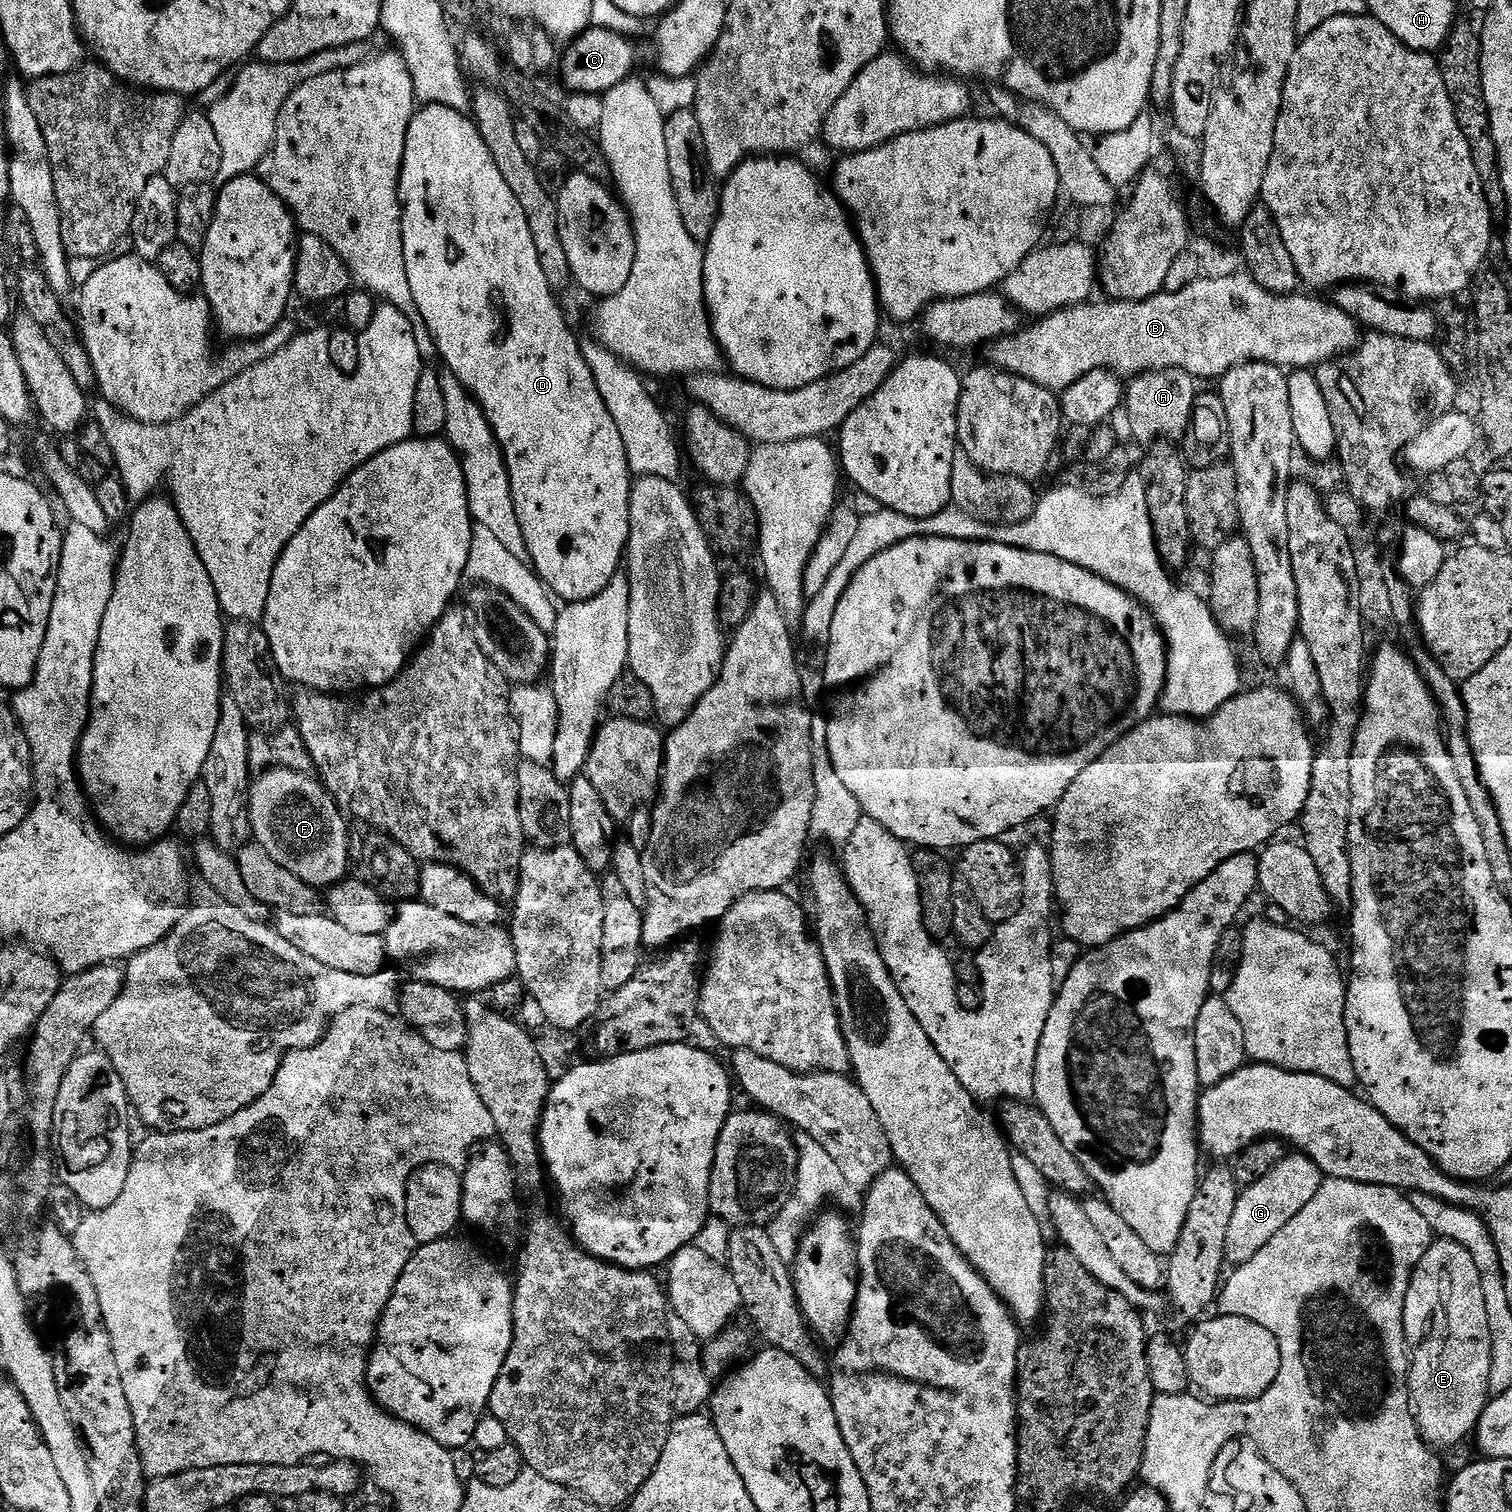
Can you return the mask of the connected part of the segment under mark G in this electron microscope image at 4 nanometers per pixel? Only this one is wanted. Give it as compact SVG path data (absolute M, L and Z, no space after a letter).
M1290 1154L1266 1178L1258 1178L1258 1182L1247 1185L1238 1198L1238 1206L1234 1206L1234 1215L1226 1234L1225 1261L1229 1265L1239 1266L1250 1262L1254 1254L1264 1251L1267 1244L1272 1243L1275 1236L1280 1235L1282 1226L1314 1198L1325 1187L1326 1177L1312 1159L1303 1154Z

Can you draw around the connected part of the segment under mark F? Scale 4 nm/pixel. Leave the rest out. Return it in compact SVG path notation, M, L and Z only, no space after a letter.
M275 766L261 772L264 773L261 776L259 773L252 781L250 800L252 835L255 843L261 844L266 854L270 854L274 862L278 862L278 866L286 866L290 874L302 878L302 882L306 882L311 888L327 890L333 884L340 883L349 875L352 855L348 845L350 824L336 799L315 775L307 772L295 772L289 768Z

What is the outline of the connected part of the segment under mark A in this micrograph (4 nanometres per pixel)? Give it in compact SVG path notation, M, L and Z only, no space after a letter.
M1166 368L1162 371L1152 371L1152 372L1144 372L1140 376L1133 377L1129 384L1127 385L1127 388L1125 389L1125 403L1124 403L1124 414L1127 414L1128 416L1128 424L1130 427L1132 427L1133 434L1140 440L1144 440L1143 442L1149 441L1151 439L1150 432L1154 432L1154 436L1158 438L1165 438L1165 439L1175 439L1178 437L1181 437L1185 434L1185 432L1188 429L1188 424L1192 420L1192 410L1193 406L1196 404L1196 401L1198 399L1198 391L1196 392L1196 378L1192 376L1188 371L1184 371L1181 368Z

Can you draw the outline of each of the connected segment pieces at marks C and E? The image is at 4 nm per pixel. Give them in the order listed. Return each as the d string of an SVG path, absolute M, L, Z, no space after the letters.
M589 26L563 49L558 73L572 94L603 94L633 75L636 48L627 40L623 31L614 28Z
M1440 1238L1422 1254L1422 1262L1418 1262L1414 1270L1404 1303L1404 1339L1410 1349L1410 1367L1406 1372L1408 1406L1420 1436L1436 1450L1452 1448L1467 1436L1469 1439L1490 1401L1492 1335L1480 1271L1466 1246Z

